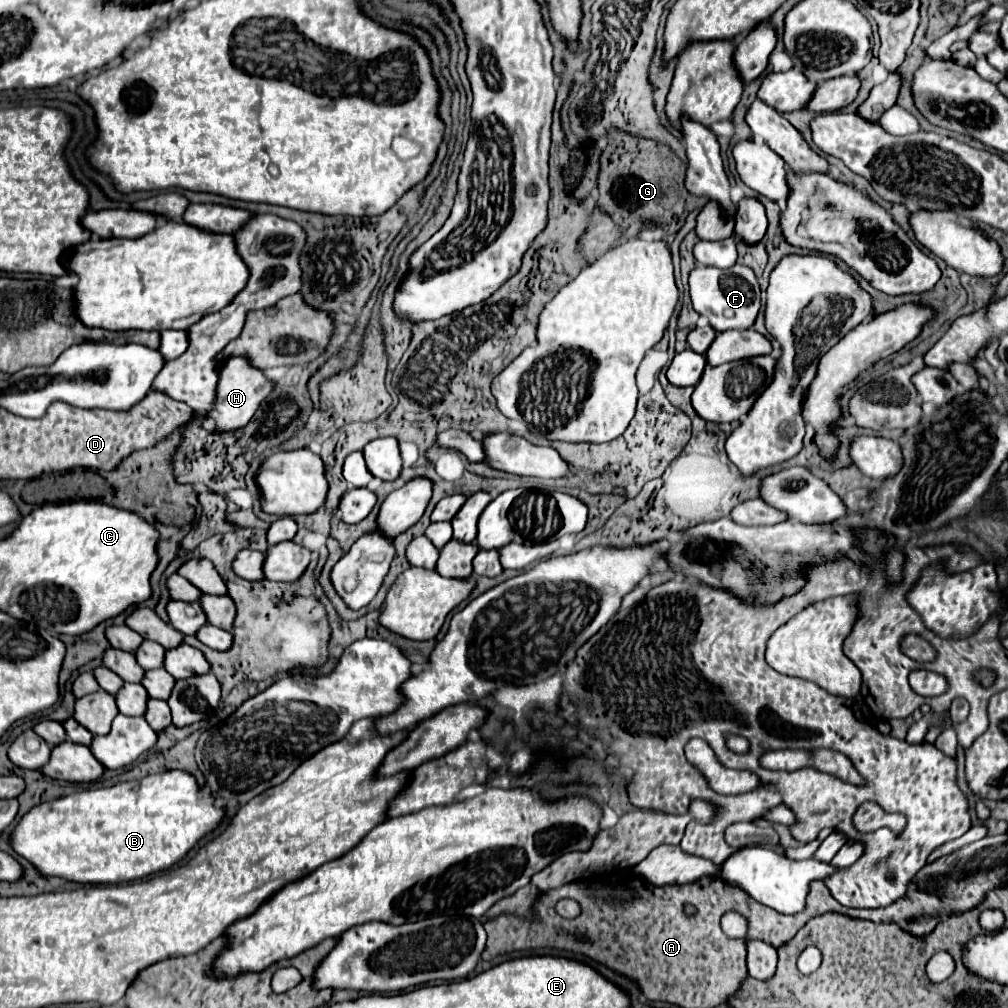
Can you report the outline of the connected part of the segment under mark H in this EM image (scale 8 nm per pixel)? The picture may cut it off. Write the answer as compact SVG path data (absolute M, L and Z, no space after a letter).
M246 358L226 360L220 366L220 380L216 386L214 406L206 414L206 418L214 420L214 432L222 434L222 432L230 432L230 430L238 430L238 428L246 426L250 422L250 418L254 416L254 412L258 410L260 402L266 398L266 394L270 394L272 388L274 388L274 384L266 380L262 370L254 370L250 366L250 362L246 362Z

